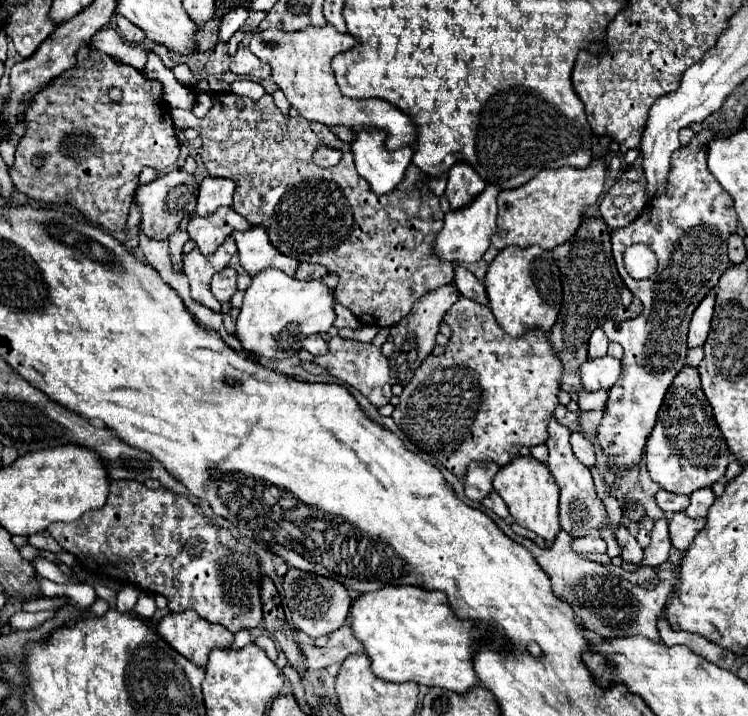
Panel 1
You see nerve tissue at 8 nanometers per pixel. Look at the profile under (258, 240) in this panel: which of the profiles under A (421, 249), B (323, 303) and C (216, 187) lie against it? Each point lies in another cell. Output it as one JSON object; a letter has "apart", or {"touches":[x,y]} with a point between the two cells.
{"A":{"touches":[272,243]},"B":{"touches":[274,267]},"C":"apart"}

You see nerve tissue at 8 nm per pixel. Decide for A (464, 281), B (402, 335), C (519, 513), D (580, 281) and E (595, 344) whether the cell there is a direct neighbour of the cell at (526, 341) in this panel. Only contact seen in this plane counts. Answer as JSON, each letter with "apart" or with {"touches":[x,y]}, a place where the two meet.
{"A":{"touches":[474,299]},"B":{"touches":[417,368]},"C":{"touches":[510,461]},"D":{"touches":[558,358]},"E":"apart"}

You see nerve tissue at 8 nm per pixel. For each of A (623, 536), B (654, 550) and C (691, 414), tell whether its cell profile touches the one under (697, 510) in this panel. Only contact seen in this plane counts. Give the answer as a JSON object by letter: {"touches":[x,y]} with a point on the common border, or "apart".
{"A":"apart","B":"apart","C":{"touches":[699,489]}}

